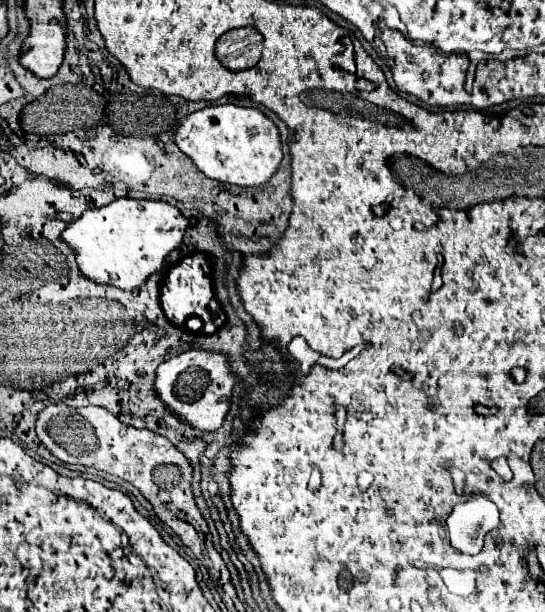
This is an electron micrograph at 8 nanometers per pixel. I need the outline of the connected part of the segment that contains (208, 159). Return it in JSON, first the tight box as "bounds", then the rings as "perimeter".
{"bounds":[174,104,282,186],"perimeter":[[[224,104],[196,110],[176,128],[174,142],[206,178],[236,186],[260,186],[268,182],[282,160],[278,128],[258,108]]]}

